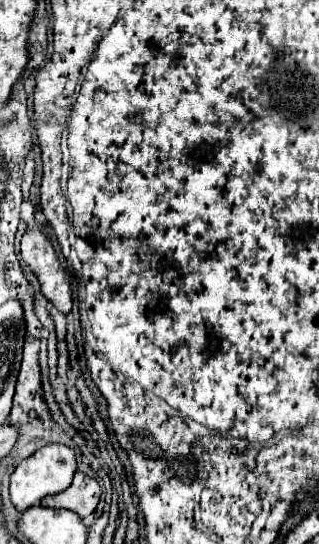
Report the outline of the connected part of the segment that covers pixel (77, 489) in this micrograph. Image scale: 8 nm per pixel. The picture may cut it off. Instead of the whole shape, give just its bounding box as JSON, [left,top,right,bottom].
[42,472,100,518]

